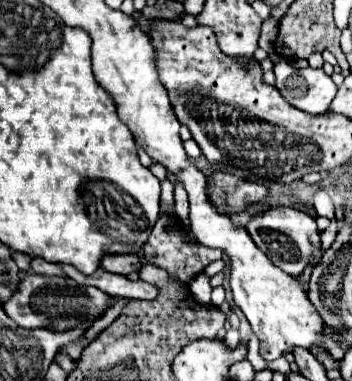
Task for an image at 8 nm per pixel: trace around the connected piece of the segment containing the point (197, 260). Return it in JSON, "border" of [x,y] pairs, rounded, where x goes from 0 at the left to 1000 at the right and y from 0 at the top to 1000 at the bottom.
{"border":[[[494,554],[489,559],[460,559],[449,585],[438,591],[415,643],[409,643],[409,669],[426,690],[460,701],[466,711],[477,711],[483,727],[506,732],[511,743],[540,743],[557,722],[568,722],[602,685],[625,680],[631,675],[631,659],[619,654],[591,654],[580,643],[534,643],[511,627],[494,585],[483,585],[483,570],[494,570]]]}

